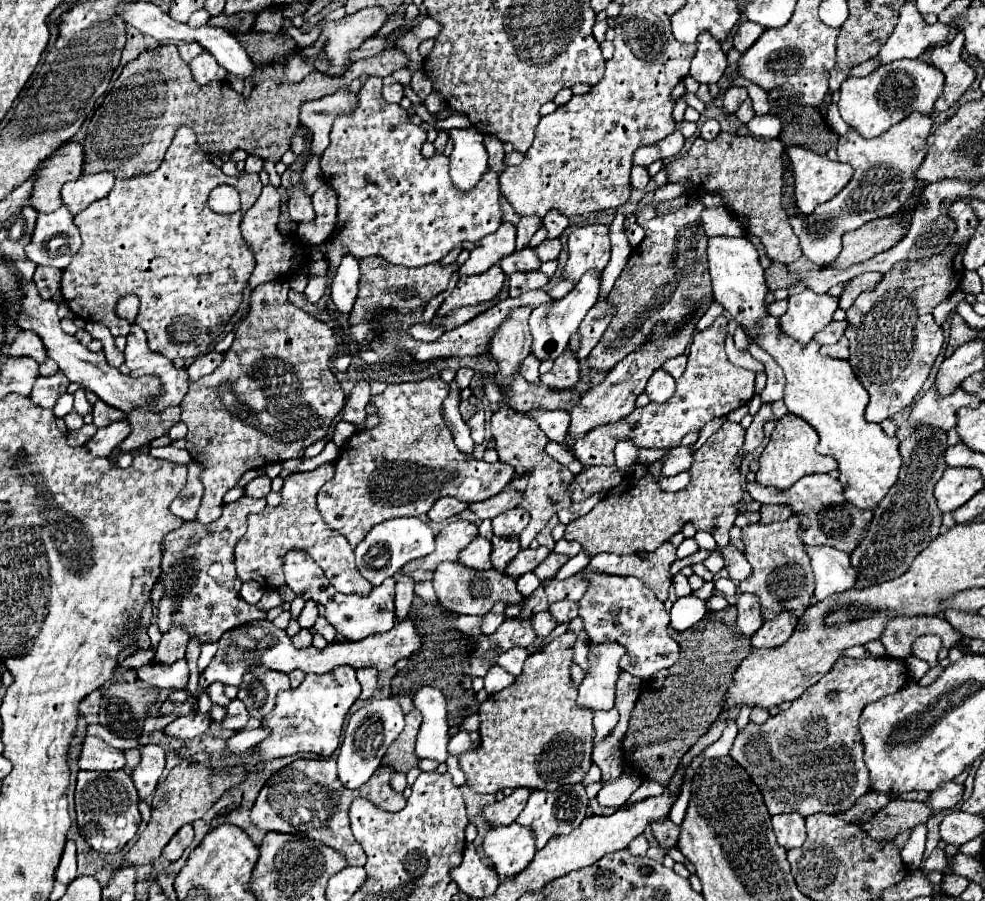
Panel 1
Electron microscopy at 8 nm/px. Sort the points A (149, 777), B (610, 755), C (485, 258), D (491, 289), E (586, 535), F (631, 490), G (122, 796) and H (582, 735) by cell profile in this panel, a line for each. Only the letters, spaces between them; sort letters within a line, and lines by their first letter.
A
B
C
D
E F
G
H

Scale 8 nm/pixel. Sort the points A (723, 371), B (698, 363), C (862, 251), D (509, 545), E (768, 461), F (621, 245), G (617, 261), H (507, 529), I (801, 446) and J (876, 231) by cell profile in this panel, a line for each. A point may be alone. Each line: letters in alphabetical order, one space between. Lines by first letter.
A B
C J
D
E I
F G
H

